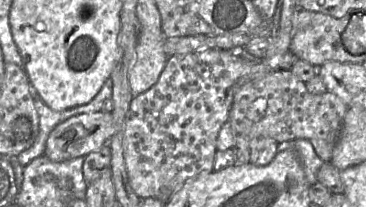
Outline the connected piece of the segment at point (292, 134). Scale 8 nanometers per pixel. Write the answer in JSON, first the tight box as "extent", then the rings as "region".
{"extent":[228,70,348,163],"region":[[[276,70],[244,84],[236,92],[229,111],[228,123],[232,128],[235,148],[249,149],[250,142],[255,138],[271,138],[278,144],[294,139],[305,139],[312,144],[314,151],[324,163],[330,163],[347,109],[348,107],[336,95],[327,91],[320,95],[311,94],[305,83],[297,79],[290,70]]]}

